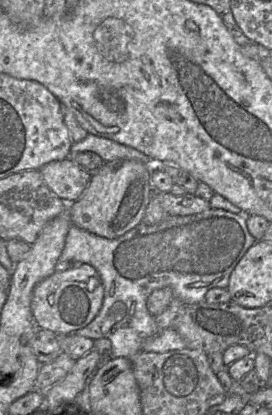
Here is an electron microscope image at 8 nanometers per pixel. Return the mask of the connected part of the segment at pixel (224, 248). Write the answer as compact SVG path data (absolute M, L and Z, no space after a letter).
M214 208L188 216L169 216L153 225L141 222L115 239L107 239L71 225L58 262L76 261L90 264L97 270L104 287L102 307L96 317L87 326L71 334L93 340L107 338L112 344L113 358L133 357L142 350L146 339L162 330L146 306L147 298L154 290L168 287L173 292L173 298L181 300L184 304L199 303L205 300L205 295L210 289L228 287L232 271L255 242L248 230L246 215Z

